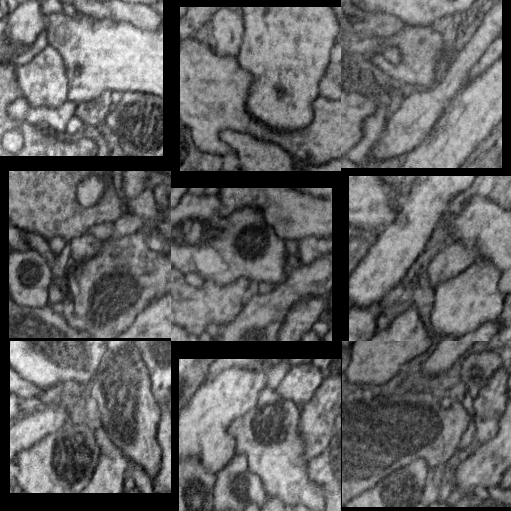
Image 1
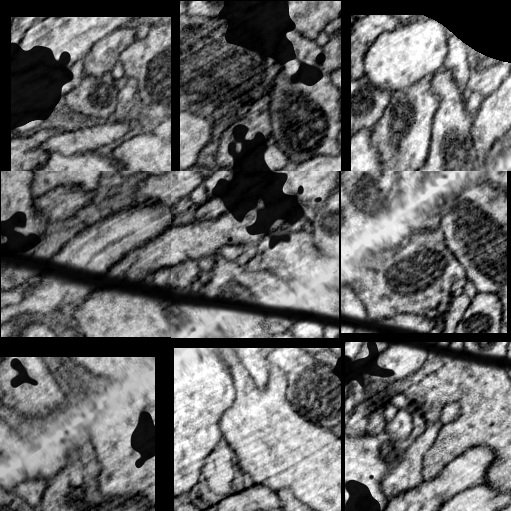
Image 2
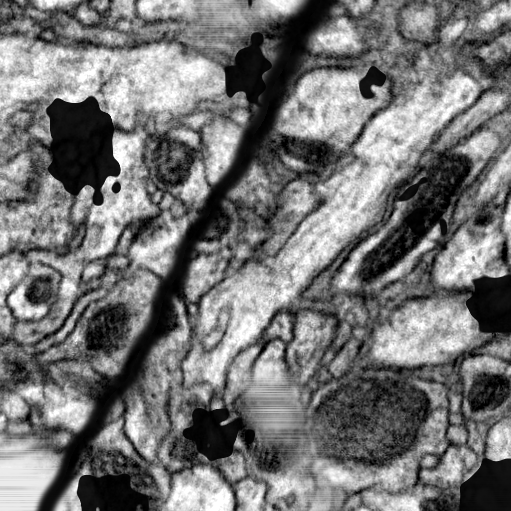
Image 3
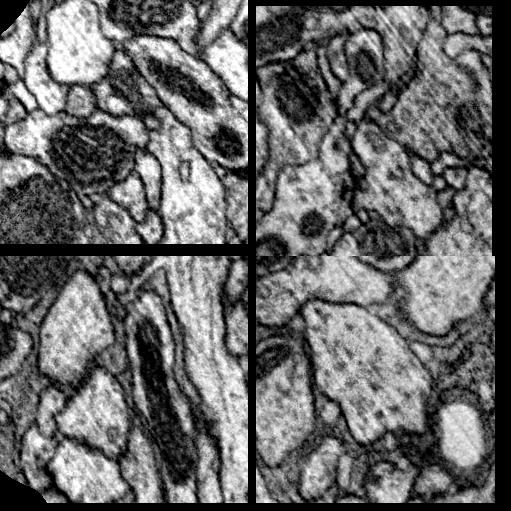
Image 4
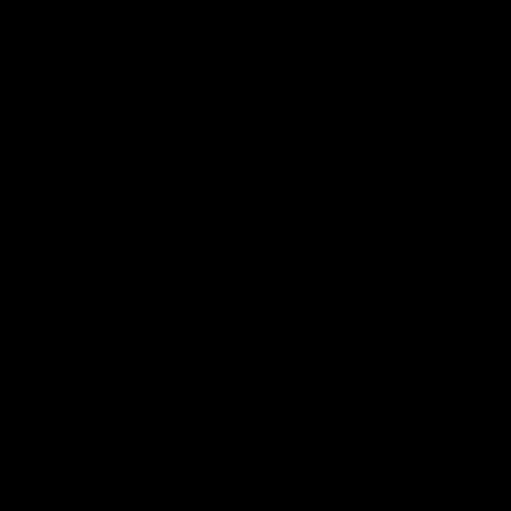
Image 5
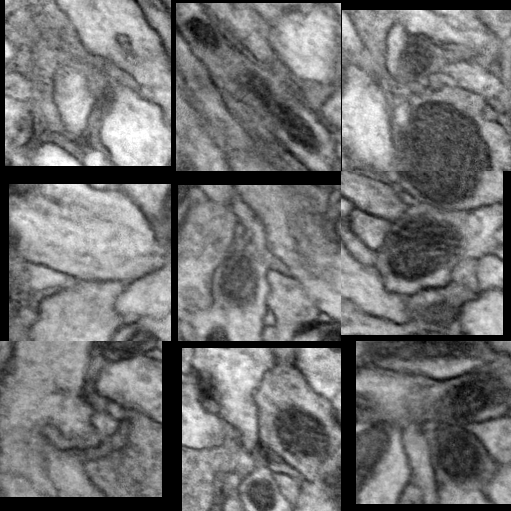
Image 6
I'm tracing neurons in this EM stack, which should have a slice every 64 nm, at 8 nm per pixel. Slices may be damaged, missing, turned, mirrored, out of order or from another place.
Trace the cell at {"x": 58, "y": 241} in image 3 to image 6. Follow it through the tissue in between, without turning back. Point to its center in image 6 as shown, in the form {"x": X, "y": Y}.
{"x": 151, "y": 479}

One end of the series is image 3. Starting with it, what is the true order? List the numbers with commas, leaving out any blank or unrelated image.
3, 4, 6, 2, 1

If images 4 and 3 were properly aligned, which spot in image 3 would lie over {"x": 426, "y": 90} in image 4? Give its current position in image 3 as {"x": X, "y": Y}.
{"x": 22, "y": 226}

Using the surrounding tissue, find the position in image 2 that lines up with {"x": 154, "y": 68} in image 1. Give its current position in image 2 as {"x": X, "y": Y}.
{"x": 290, "y": 445}

